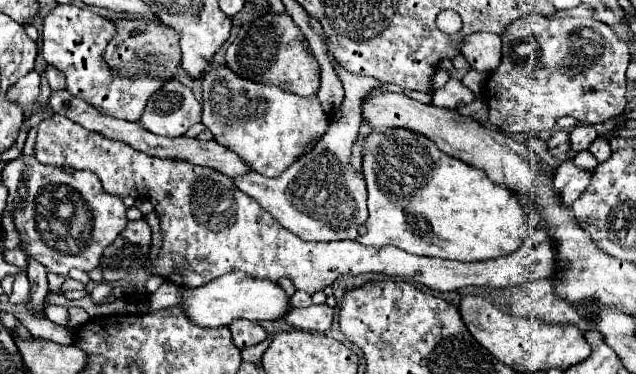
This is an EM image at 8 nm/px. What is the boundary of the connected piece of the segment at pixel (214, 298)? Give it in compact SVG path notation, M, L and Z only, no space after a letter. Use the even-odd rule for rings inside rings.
M230 272L208 282L206 286L186 288L184 302L180 306L186 308L186 314L194 324L212 328L212 326L230 326L232 320L238 318L256 320L256 322L280 320L290 310L290 296L276 282L258 280L244 272Z

